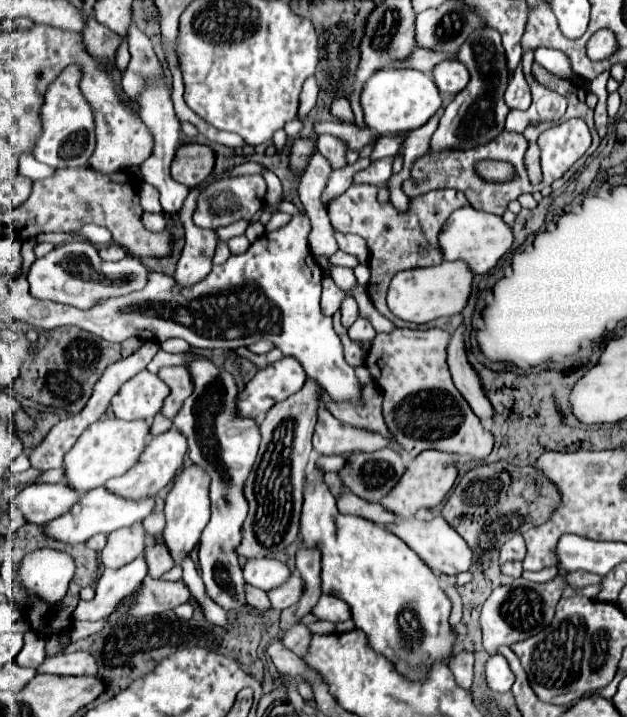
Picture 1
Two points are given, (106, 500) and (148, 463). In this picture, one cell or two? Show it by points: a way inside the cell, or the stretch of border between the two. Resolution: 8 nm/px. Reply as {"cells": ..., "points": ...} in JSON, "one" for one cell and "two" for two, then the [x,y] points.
{"cells":"two","points":[[105,486],[109,491],[114,491],[116,494],[119,494],[121,495],[121,497],[127,499],[146,498],[146,496],[149,495],[155,496]]}

